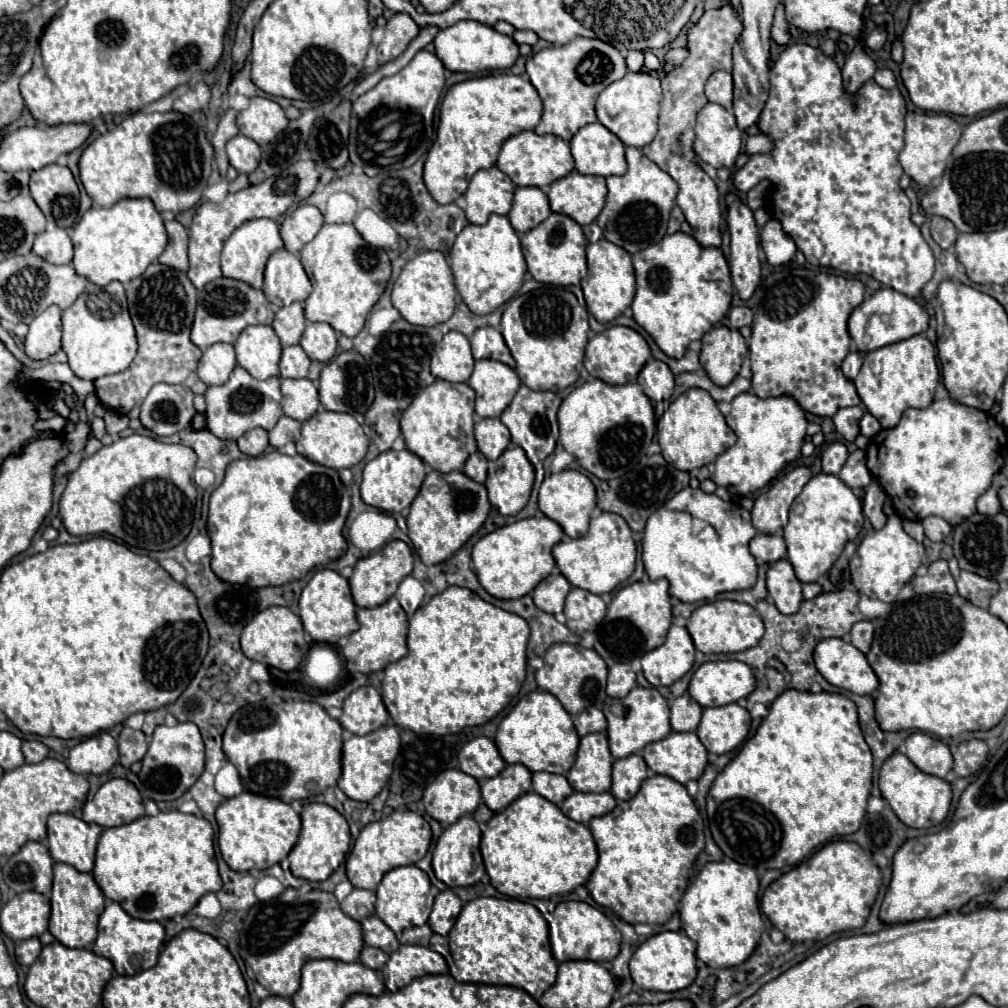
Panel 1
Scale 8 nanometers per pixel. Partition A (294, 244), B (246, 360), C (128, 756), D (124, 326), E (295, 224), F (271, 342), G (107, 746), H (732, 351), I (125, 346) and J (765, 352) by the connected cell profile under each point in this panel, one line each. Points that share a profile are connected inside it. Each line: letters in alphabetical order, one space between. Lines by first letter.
A E
B F
C
D I
G
H
J

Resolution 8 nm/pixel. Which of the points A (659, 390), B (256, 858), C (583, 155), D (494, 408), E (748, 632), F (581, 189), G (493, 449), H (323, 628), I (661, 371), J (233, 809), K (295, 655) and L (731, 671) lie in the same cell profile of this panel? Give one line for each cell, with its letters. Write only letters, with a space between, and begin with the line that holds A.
A I
B J
C
D
E
F
G
H
K
L

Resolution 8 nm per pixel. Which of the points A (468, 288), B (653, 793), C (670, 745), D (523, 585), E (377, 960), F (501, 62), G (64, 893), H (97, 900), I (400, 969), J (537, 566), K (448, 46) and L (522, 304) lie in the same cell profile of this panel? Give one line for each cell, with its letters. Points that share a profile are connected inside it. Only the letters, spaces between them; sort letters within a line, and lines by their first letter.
A
B
C
D J
E
F K
G H
I
L

